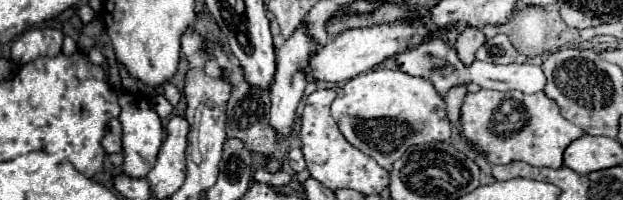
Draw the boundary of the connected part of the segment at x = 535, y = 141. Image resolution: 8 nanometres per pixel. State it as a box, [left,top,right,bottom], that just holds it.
[462,91,584,167]

